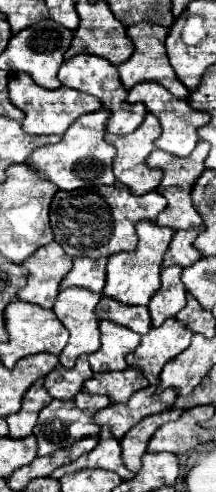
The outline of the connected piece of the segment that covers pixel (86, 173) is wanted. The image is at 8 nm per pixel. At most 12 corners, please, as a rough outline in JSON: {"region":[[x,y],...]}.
{"region":[[108,109],[78,117],[26,165],[58,189],[112,185]]}

